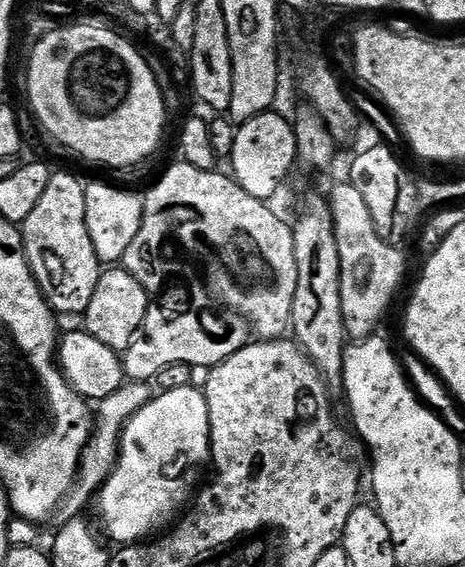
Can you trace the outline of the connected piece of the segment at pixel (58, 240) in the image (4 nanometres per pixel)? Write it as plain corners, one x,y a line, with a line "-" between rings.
52,174
45,185
41,199
33,205
33,211
25,217
21,224
21,250
27,258
29,269
37,281
40,293
43,294
52,311
63,315
82,316
86,312
89,301
93,301
93,289
97,289
97,281
101,274
101,264
93,249
93,241
89,241
89,229
85,225
84,184
79,183
75,175

